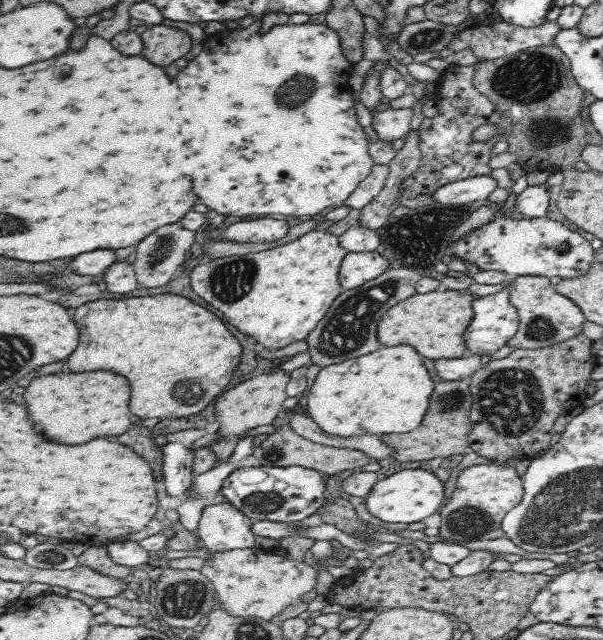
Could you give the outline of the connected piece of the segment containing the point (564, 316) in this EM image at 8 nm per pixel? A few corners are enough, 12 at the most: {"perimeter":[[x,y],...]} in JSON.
{"perimeter":[[549,278],[506,286],[520,329],[508,344],[549,347],[587,319]]}

